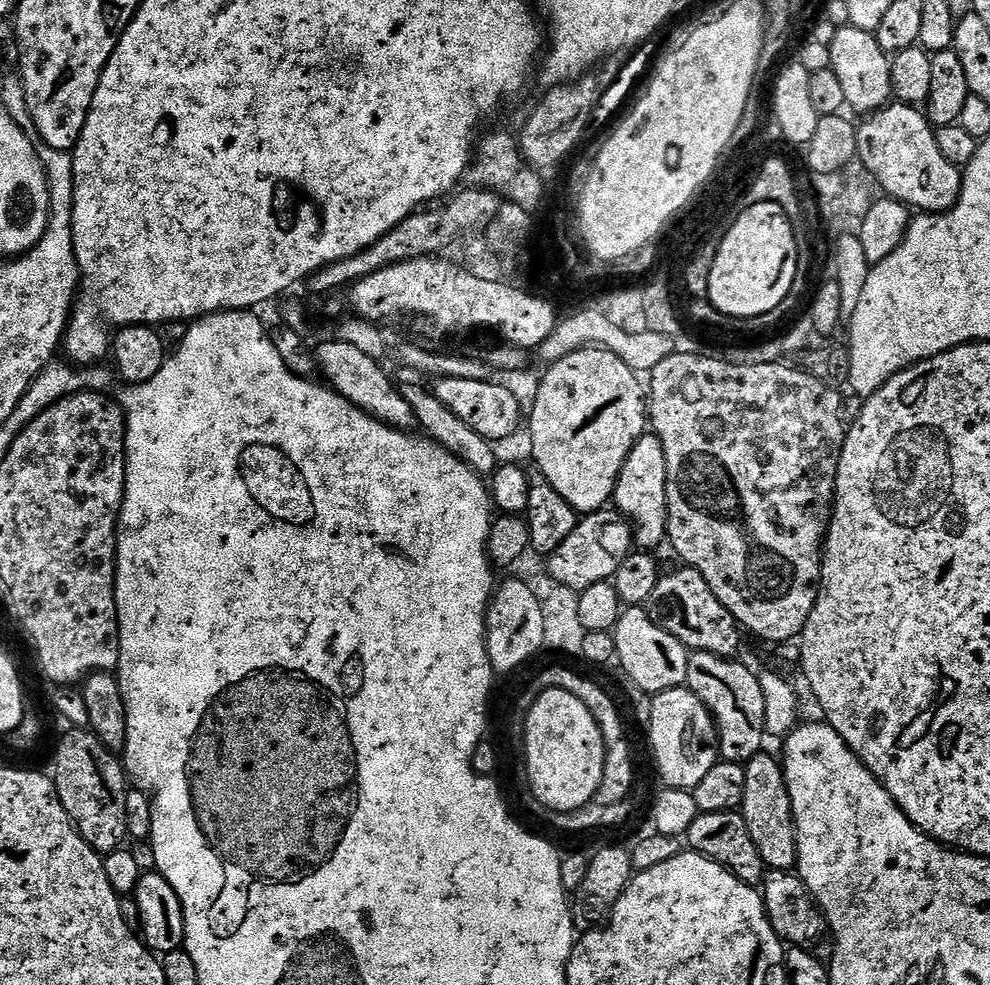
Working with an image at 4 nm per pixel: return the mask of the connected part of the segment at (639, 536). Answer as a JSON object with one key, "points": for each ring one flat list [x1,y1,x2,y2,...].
{"points":[[645,434,636,441,630,450,626,462,620,471,620,478,616,481,614,504,619,515,629,521,634,529,634,544,640,550,655,550,661,543,665,543,668,534,668,499,666,498,666,454,662,450,662,442,655,434]]}

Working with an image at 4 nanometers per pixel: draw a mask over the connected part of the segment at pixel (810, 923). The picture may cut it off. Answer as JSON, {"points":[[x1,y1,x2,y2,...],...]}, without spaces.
{"points":[[769,871,764,878,762,895,764,909,768,912,772,929,785,945,800,948,815,960,831,961,834,955,834,944,831,939,826,938,830,932,828,921,824,919,824,913,820,911,816,901,808,893,808,888,799,875,792,872]]}

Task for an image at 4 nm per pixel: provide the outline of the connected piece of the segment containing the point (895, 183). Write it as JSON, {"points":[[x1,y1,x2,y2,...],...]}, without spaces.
{"points":[[889,102,861,120,864,121,859,121,856,129,856,154,859,163,864,163,865,170,880,183,881,193,924,214,948,212,956,205,960,197,961,169,942,158,936,128,919,107]]}

